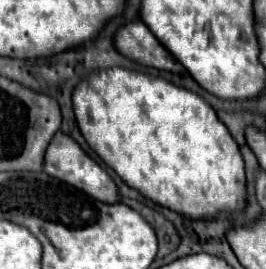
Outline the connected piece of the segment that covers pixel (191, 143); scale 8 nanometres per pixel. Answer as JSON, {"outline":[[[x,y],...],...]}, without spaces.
{"outline":[[[110,67],[94,69],[88,77],[80,79],[72,91],[72,107],[86,143],[130,187],[138,189],[154,203],[186,217],[212,217],[218,211],[234,211],[244,207],[246,177],[238,145],[230,137],[226,125],[218,119],[216,111],[198,93],[174,85],[162,77],[152,77],[148,73],[124,67]]]}

